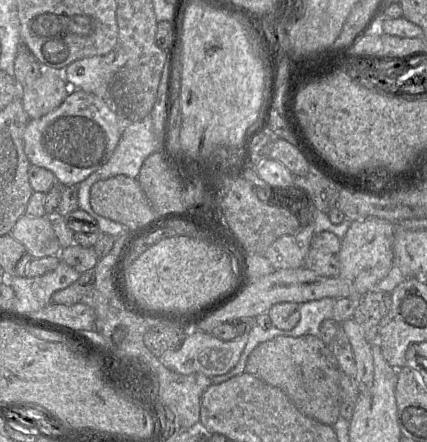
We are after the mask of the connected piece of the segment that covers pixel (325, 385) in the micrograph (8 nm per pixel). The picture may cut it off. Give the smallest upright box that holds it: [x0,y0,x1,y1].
[245,336,341,426]

